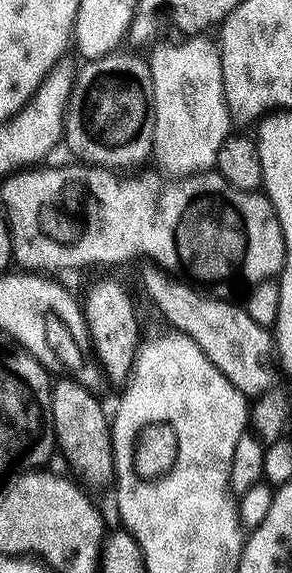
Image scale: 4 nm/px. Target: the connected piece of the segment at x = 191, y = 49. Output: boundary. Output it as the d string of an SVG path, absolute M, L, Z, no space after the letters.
M197 36L185 42L163 41L149 51L154 89L152 158L172 178L205 173L215 167L220 145L232 132L224 100L222 55L215 39Z

